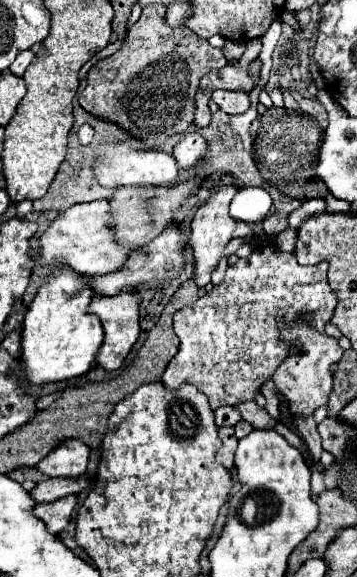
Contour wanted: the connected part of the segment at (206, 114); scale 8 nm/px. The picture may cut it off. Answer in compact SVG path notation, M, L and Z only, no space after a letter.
M252 39L246 43L246 50L241 59L235 63L225 65L219 71L211 71L209 75L205 75L201 79L199 91L197 91L197 111L195 111L195 127L203 129L211 123L211 111L207 107L211 93L215 89L229 89L229 91L245 91L251 93L257 83L253 81L251 73L249 73L249 65L258 58L260 53L259 39Z

